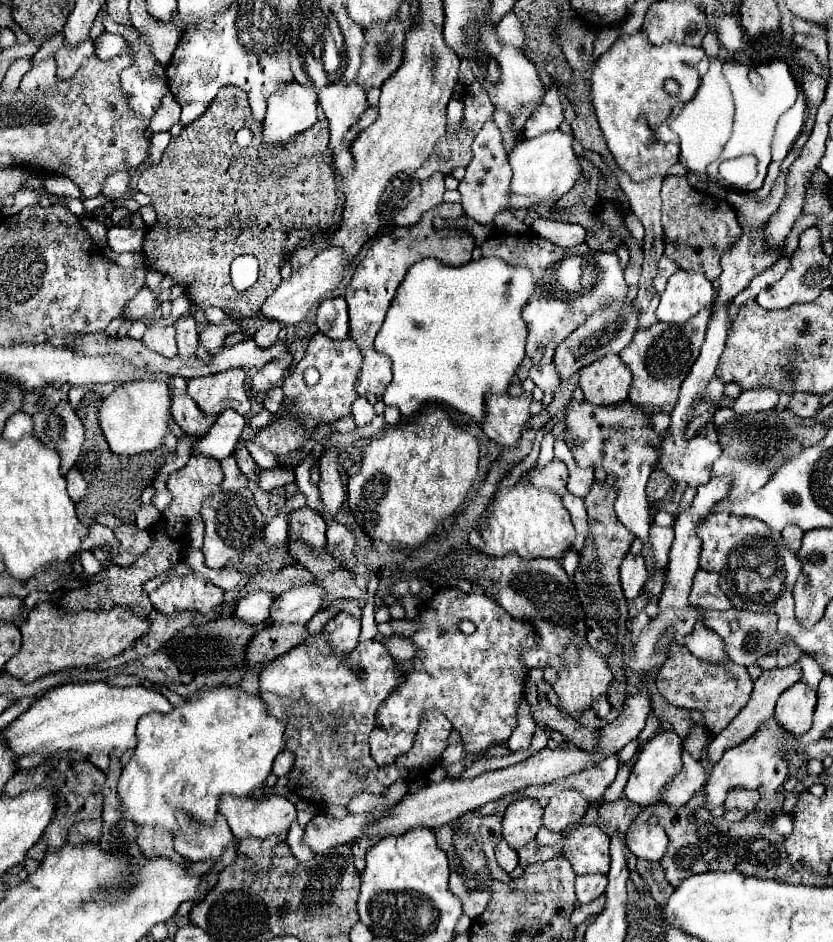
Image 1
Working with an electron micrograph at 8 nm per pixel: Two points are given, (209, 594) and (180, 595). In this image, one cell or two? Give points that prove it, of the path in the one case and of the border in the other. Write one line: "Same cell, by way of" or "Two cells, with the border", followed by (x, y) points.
Same cell, by way of (187, 587)

